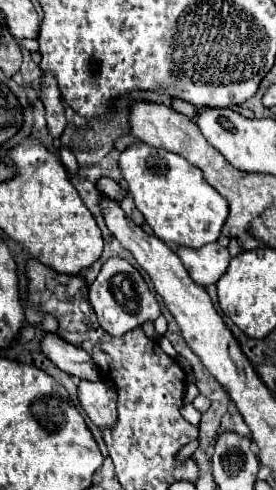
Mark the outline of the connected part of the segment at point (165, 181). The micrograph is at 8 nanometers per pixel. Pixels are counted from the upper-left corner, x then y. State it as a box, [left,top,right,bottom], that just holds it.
[119,143,229,249]

